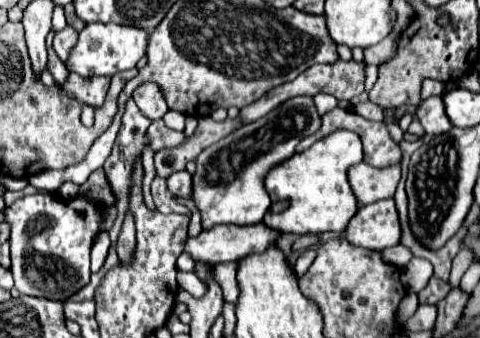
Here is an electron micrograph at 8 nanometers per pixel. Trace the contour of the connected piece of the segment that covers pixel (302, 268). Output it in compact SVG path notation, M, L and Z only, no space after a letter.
M306 250L306 252L302 252L300 254L300 258L296 260L296 274L298 276L302 276L302 274L306 274L308 272L308 268L312 266L312 262L314 262L314 258L316 258L316 252L314 250Z

